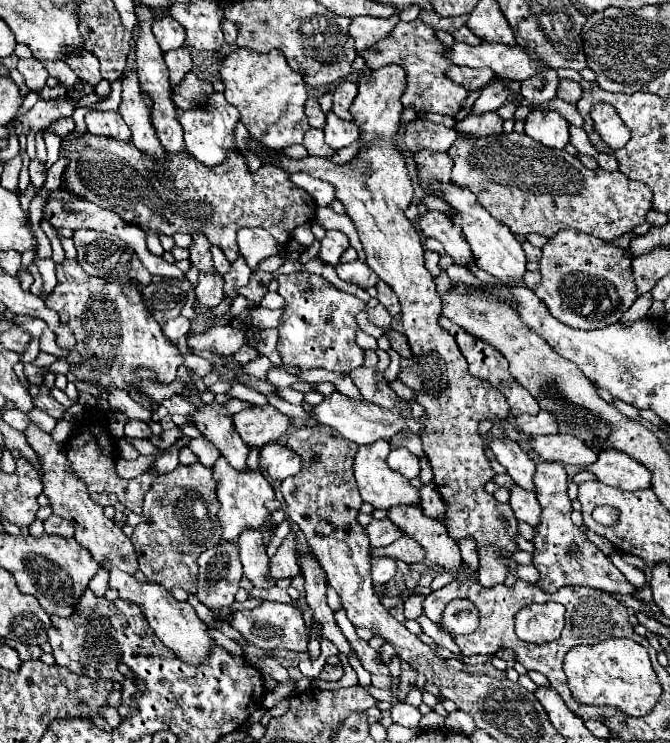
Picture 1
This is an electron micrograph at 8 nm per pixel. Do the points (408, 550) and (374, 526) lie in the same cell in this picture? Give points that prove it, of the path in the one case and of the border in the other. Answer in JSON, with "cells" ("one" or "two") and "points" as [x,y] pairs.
{"cells":"two","points":[[370,548],[386,547],[387,545],[394,543],[397,539],[399,539],[399,537],[403,537],[404,534]]}

